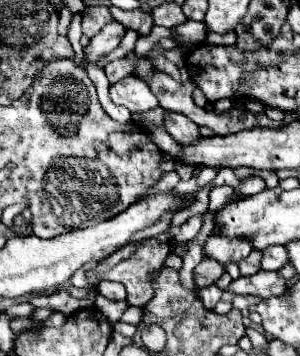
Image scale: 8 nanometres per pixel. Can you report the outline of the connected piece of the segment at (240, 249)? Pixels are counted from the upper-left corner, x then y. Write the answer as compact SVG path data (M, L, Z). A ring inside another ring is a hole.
M209 236L205 242L205 256L227 264L229 260L243 260L251 252L251 240L227 240L227 236Z

